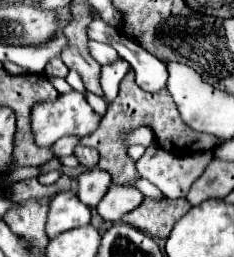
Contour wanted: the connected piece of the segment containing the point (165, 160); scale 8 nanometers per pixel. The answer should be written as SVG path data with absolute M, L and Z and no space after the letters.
M151 144L137 160L137 172L141 178L153 182L167 198L183 198L191 184L205 172L211 158L213 152L175 158L157 144Z

